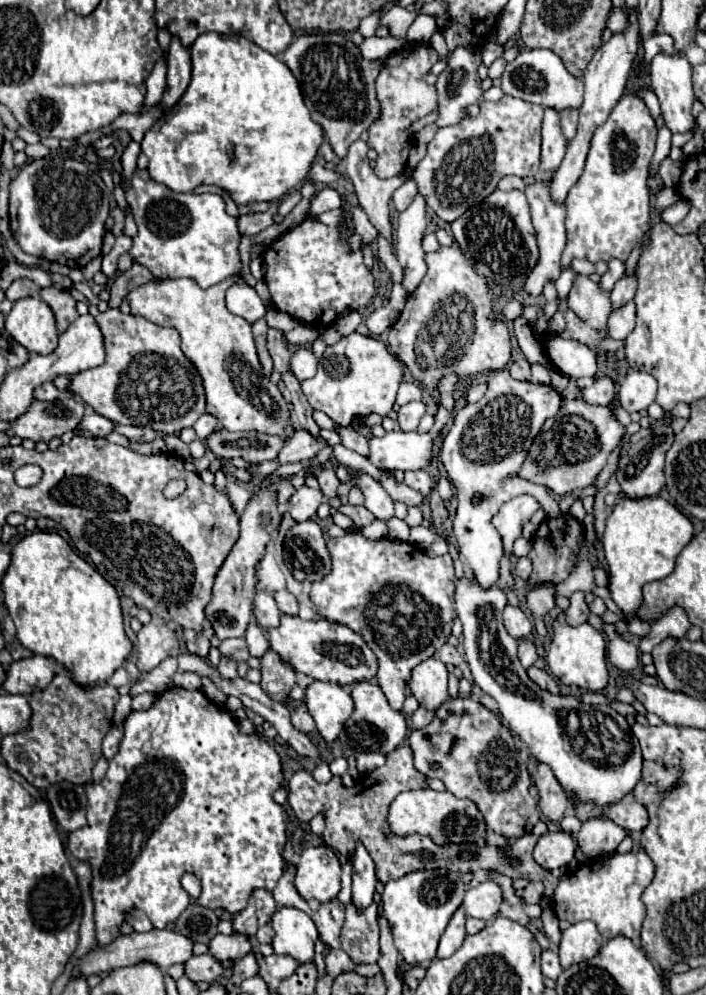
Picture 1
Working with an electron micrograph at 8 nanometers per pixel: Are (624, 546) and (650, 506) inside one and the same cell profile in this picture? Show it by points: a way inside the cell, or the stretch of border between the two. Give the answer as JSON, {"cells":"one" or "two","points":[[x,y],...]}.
{"cells":"one","points":[[645,527]]}

